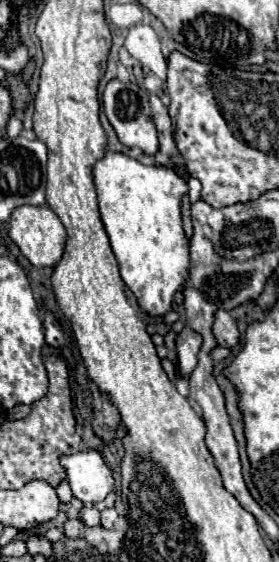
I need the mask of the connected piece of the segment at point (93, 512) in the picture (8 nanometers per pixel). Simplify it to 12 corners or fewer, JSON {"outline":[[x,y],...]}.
{"outline":[[95,506],[81,510],[85,526],[101,526],[99,510]]}

